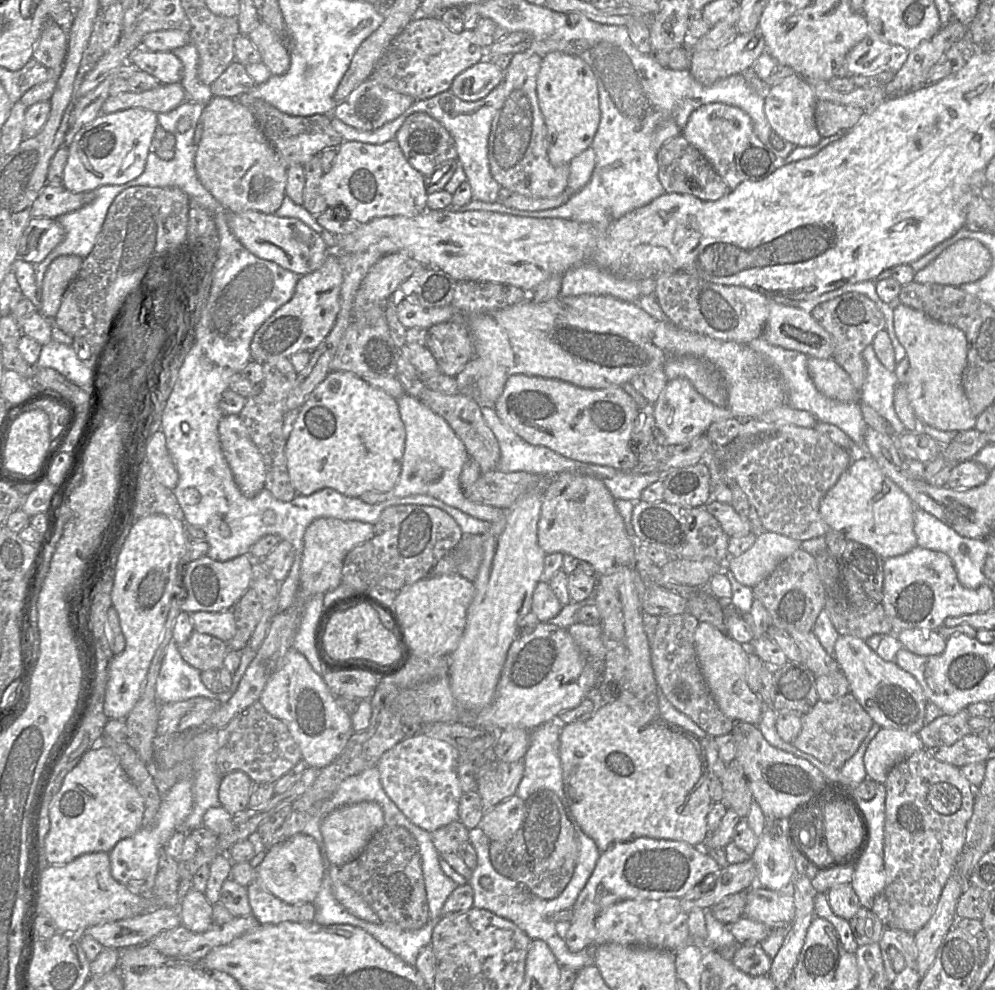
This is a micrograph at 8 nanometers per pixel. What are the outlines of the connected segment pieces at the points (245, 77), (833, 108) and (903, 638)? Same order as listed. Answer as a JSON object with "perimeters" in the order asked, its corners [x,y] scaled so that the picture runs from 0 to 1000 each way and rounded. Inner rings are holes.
{"perimeters":[[[[234,62],[211,86],[211,90],[215,98],[238,99],[250,93],[256,86],[246,67],[239,62]]],[[[821,101],[819,124],[824,137],[833,138],[856,129],[873,110],[845,106],[831,101]]],[[[915,634],[901,638],[903,646],[915,659],[927,662],[943,662],[951,655],[951,647],[942,636]]]]}

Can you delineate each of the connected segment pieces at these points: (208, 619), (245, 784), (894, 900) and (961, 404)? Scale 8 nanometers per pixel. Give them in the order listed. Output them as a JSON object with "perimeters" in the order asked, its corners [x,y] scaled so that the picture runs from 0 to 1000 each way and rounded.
{"perimeters":[[[[234,614],[220,618],[198,617],[191,620],[195,636],[230,648],[237,637]]],[[[234,779],[223,785],[219,799],[220,809],[233,824],[249,816],[253,790],[242,779]]],[[[930,755],[899,771],[893,778],[888,793],[888,872],[891,886],[888,902],[899,934],[891,936],[902,936],[920,943],[938,924],[968,860],[972,831],[978,820],[979,795],[964,775],[942,768]]],[[[906,305],[897,313],[897,328],[915,367],[911,395],[924,428],[954,436],[981,433],[982,420],[976,415],[967,388],[972,366],[970,337],[964,331],[943,325]]]]}

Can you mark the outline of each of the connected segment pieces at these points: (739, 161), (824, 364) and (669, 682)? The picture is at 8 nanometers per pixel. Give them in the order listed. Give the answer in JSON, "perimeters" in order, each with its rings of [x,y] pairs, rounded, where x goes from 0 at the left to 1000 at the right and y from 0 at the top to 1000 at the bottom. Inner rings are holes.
{"perimeters":[[[[728,104],[706,106],[693,116],[684,134],[711,161],[733,192],[748,183],[765,182],[779,172],[779,157],[764,142],[754,117],[743,108]]],[[[813,361],[811,372],[818,389],[829,400],[845,406],[864,405],[864,395],[837,363]]],[[[688,618],[662,622],[658,639],[652,647],[654,672],[658,687],[668,705],[714,743],[735,740],[737,727],[720,711],[706,682],[698,657],[697,640],[703,627]]]]}

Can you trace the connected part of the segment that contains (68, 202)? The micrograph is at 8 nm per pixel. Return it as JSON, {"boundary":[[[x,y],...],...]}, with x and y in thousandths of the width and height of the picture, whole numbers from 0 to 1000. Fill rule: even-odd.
{"boundary":[[[46,185],[32,206],[32,219],[56,221],[61,217],[78,212],[94,202],[94,193],[74,195],[61,187]]]}

